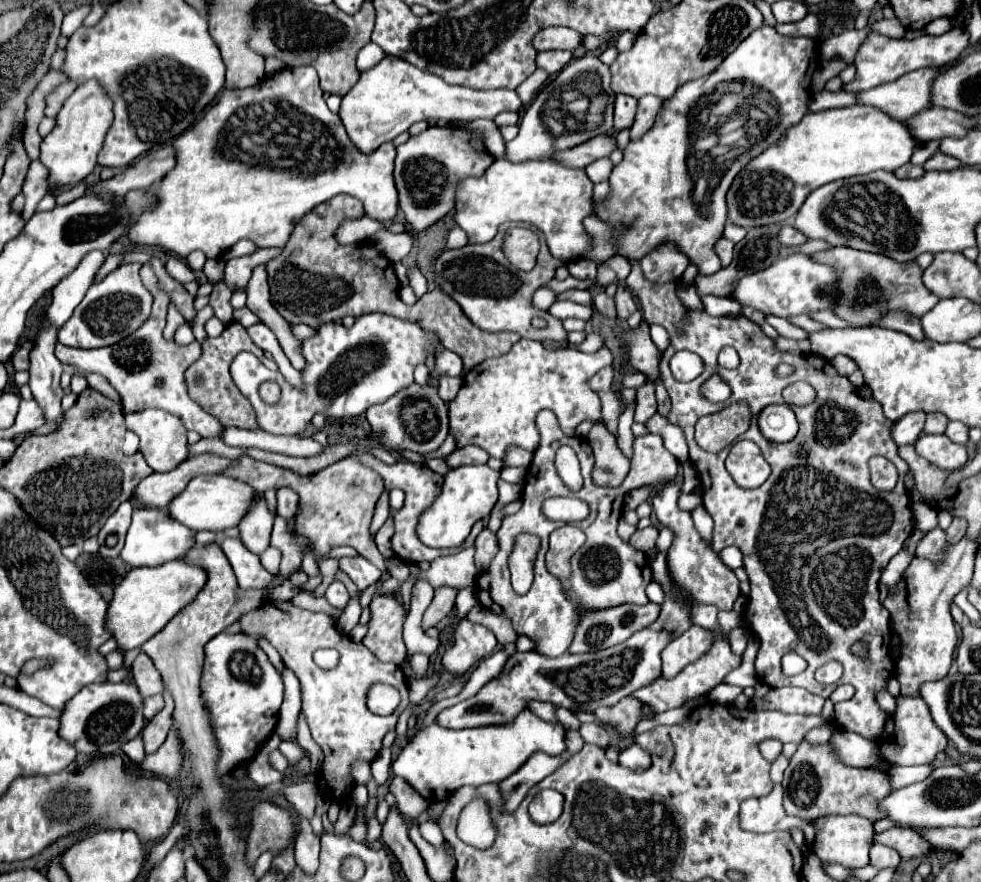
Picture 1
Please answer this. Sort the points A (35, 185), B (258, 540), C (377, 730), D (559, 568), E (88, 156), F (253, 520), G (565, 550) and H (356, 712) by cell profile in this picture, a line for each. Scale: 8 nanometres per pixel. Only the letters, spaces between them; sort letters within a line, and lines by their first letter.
A
B F
C H
D G
E

